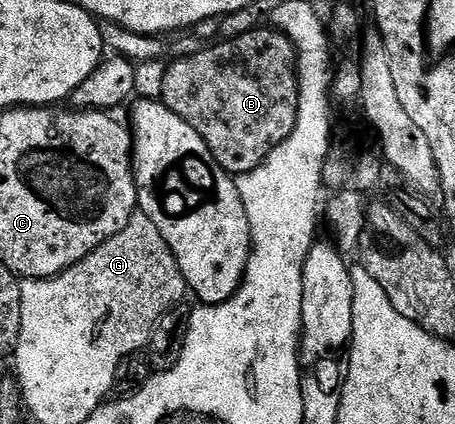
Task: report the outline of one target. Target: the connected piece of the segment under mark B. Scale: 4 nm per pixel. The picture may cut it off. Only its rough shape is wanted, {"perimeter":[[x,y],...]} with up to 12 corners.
{"perimeter":[[280,29],[170,62],[160,102],[234,177],[297,124]]}

